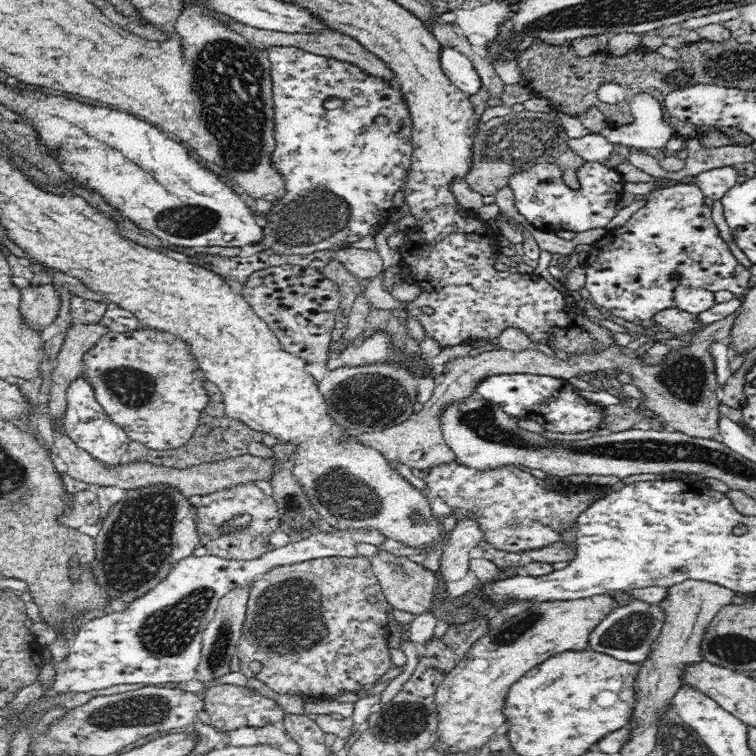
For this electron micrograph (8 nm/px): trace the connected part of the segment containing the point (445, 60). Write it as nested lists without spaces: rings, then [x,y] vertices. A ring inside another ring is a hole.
[[[442,47],[440,58],[442,70],[454,86],[457,86],[468,96],[476,94],[480,90],[483,85],[480,75],[467,56],[456,49]]]

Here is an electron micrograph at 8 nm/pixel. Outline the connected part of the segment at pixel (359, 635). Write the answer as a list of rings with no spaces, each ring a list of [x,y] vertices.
[[[354,552],[354,558],[330,556],[270,569],[249,590],[243,635],[235,646],[241,673],[258,678],[276,693],[309,694],[321,699],[374,686],[393,666],[388,652],[388,610],[394,610],[382,592],[371,562]]]

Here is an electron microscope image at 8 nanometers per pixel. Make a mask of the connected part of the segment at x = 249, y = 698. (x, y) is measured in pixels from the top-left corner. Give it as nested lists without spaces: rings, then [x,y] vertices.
[[[232,684],[212,686],[204,690],[203,710],[210,716],[210,725],[220,732],[229,733],[241,727],[263,728],[283,721],[284,711],[274,699],[256,694],[248,687],[240,688]]]

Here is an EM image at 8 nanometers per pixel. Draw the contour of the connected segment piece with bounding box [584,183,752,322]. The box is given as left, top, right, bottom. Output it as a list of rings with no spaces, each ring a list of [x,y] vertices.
[[[677,183],[675,186],[654,190],[646,196],[646,206],[640,208],[624,226],[608,230],[606,235],[594,242],[591,245],[587,262],[584,264],[586,270],[586,291],[592,296],[594,302],[596,302],[598,306],[605,308],[607,312],[610,312],[614,316],[619,316],[620,318],[624,318],[624,320],[634,322],[637,320],[643,321],[652,319],[655,312],[660,312],[665,308],[677,307],[673,291],[674,285],[677,284],[681,284],[681,286],[703,288],[704,290],[710,290],[712,292],[727,291],[729,294],[734,294],[735,296],[745,295],[746,292],[749,291],[748,280],[750,280],[752,275],[748,269],[742,266],[742,264],[734,258],[727,243],[720,237],[718,228],[716,228],[712,219],[712,210],[704,204],[704,200],[704,194],[696,183]]]

